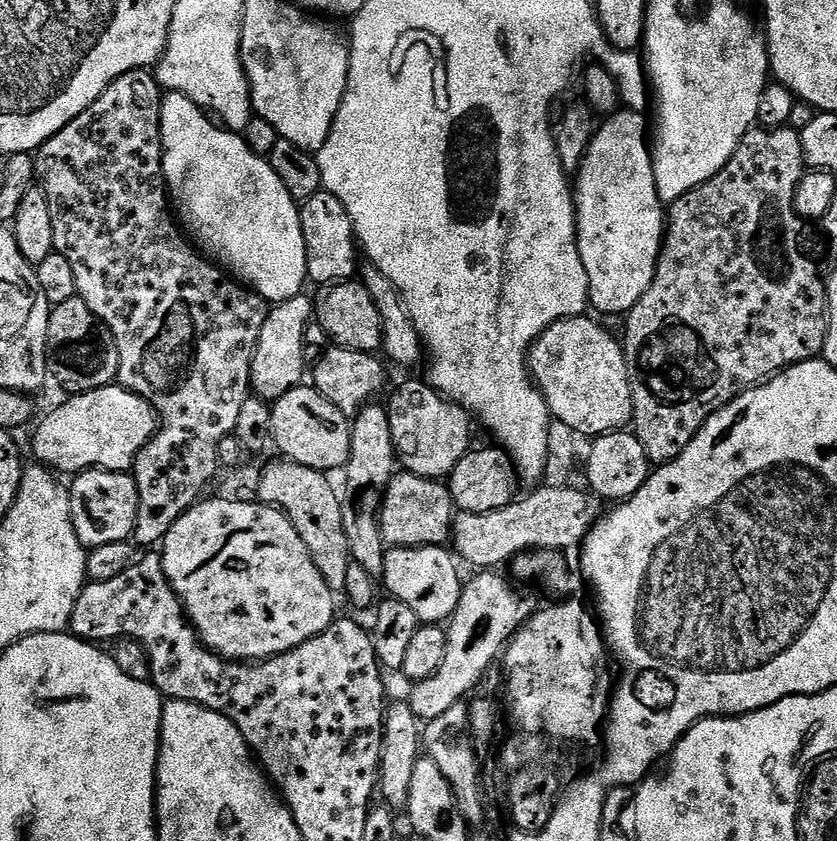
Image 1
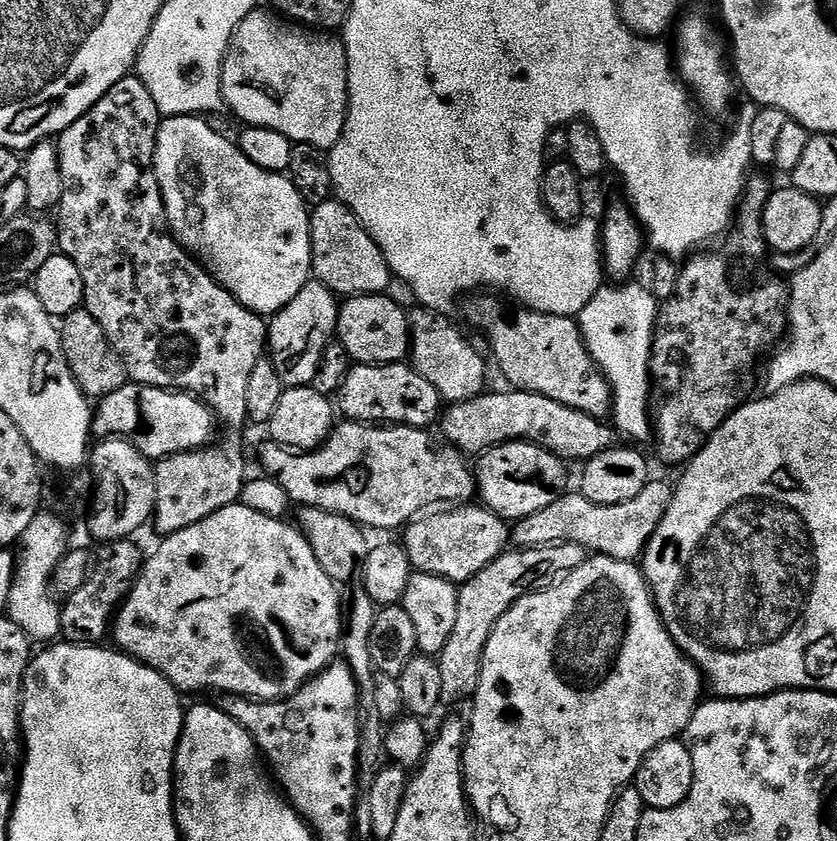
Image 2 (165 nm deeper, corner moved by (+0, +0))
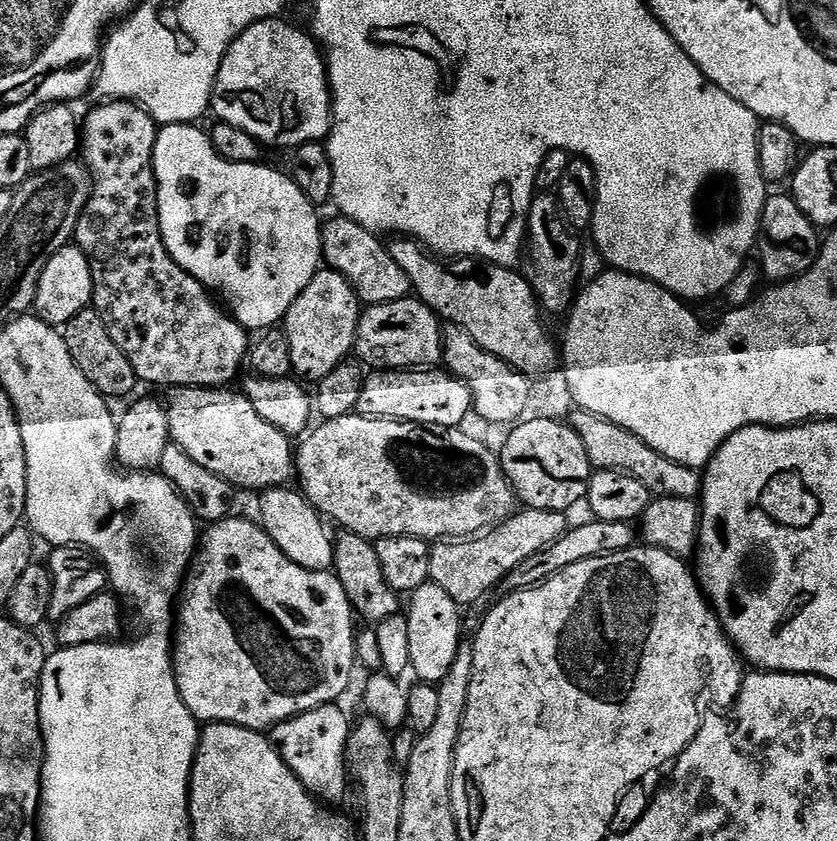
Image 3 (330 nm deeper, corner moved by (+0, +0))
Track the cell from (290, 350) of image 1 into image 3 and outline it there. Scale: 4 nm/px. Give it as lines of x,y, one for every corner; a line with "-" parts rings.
321,270
294,298
282,321
282,331
290,346
293,373
301,381
319,382
334,370
334,366
349,359
356,342
356,327
360,321
362,301
342,274

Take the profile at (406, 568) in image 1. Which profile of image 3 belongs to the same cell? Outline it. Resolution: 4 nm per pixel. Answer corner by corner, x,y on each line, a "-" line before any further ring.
431,582
415,588
407,597
407,600
406,615
408,618
408,629
410,630
411,671
413,673
416,671
415,679
417,681
438,686
446,678
446,674
450,674
450,666
454,666
454,658
458,654
458,646
462,639
462,633
460,633
461,605
456,604
454,598
450,598
450,594
446,594
446,590
442,590
442,586

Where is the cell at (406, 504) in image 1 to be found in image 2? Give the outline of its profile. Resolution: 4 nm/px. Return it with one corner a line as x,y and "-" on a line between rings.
452,506
421,515
403,529
402,543
415,571
440,576
459,586
474,578
478,570
486,570
509,547
510,528
505,521
489,508
468,507
472,506

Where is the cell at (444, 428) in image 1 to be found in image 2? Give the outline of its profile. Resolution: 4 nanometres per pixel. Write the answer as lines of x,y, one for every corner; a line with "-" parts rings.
488,390
473,400
445,407
438,421
438,428
444,431
443,439
465,454
483,454
500,444
527,441
556,453
568,462
587,462
617,443
613,425
599,416
562,406
554,402
554,398
546,398
542,394
523,390
507,391

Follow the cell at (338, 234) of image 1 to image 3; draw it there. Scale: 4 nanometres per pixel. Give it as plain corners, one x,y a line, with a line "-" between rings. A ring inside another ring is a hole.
339,214
323,225
320,230
322,260
331,271
342,274
365,305
385,304
403,300
412,292
410,278
390,258
385,241
375,232
363,228
358,222
-
381,240
381,241
380,241

